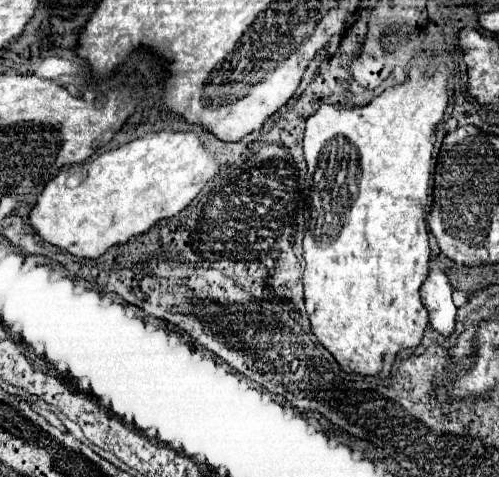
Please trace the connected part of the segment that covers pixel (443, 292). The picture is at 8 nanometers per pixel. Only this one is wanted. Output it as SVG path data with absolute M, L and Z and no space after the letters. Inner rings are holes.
M436 264L430 268L430 274L420 294L422 294L422 304L430 314L432 328L444 338L450 338L456 326L456 306L452 302L452 286L446 274Z

